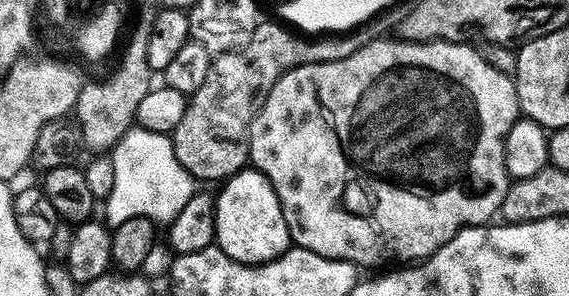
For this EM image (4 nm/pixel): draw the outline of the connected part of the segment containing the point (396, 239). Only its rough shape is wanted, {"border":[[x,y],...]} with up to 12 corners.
{"border":[[472,43],[293,68],[249,131],[290,241],[362,269],[488,225],[514,77]]}

